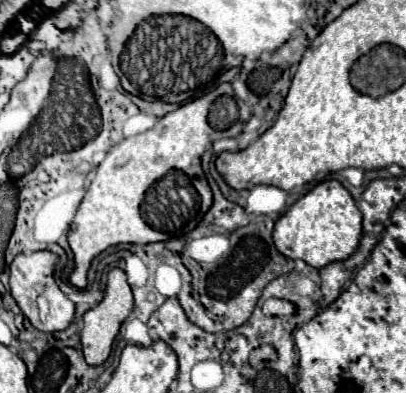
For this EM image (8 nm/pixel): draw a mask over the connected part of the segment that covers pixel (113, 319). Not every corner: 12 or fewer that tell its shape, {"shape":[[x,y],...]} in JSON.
{"shape":[[108,272],[104,300],[84,314],[82,348],[92,366],[112,352],[134,308],[126,272]]}

